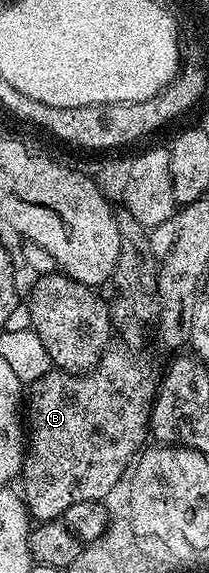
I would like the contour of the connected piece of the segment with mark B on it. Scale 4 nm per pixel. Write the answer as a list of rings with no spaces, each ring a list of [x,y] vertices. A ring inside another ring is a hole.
[[[118,344],[112,345],[107,349],[103,357],[100,358],[98,364],[94,366],[92,370],[88,370],[86,374],[71,374],[68,370],[52,368],[33,383],[29,390],[29,397],[25,402],[25,426],[29,433],[25,438],[25,453],[23,456],[23,469],[21,471],[21,483],[23,482],[21,497],[23,505],[27,507],[28,515],[30,515],[36,523],[62,519],[63,513],[73,504],[81,504],[81,500],[106,499],[108,497],[106,494],[109,493],[122,478],[124,481],[133,459],[140,453],[141,447],[144,445],[143,437],[148,437],[151,406],[155,403],[156,393],[157,374],[155,378],[154,372],[151,371],[150,364],[147,362],[138,362],[129,351],[122,350]]]

